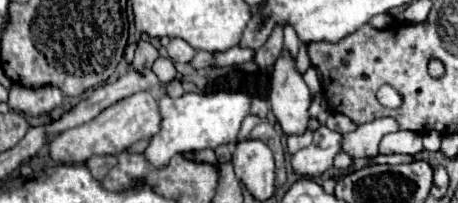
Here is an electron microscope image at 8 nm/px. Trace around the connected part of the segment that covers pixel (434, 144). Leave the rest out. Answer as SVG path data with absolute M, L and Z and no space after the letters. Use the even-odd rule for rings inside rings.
M428 132L428 134L424 136L424 148L426 148L428 152L440 150L440 142L442 142L442 134L440 134L440 132Z

